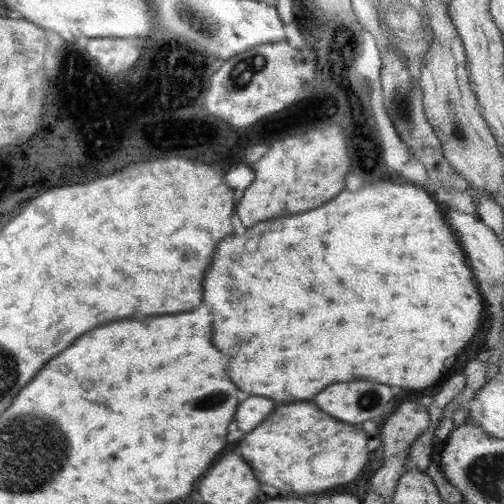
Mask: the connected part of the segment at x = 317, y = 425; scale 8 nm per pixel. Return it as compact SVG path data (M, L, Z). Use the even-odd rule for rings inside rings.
M310 402L278 406L264 424L246 432L242 438L242 456L256 478L264 484L298 494L318 494L358 478L370 459L366 448L368 436L362 428L340 422L320 412Z

